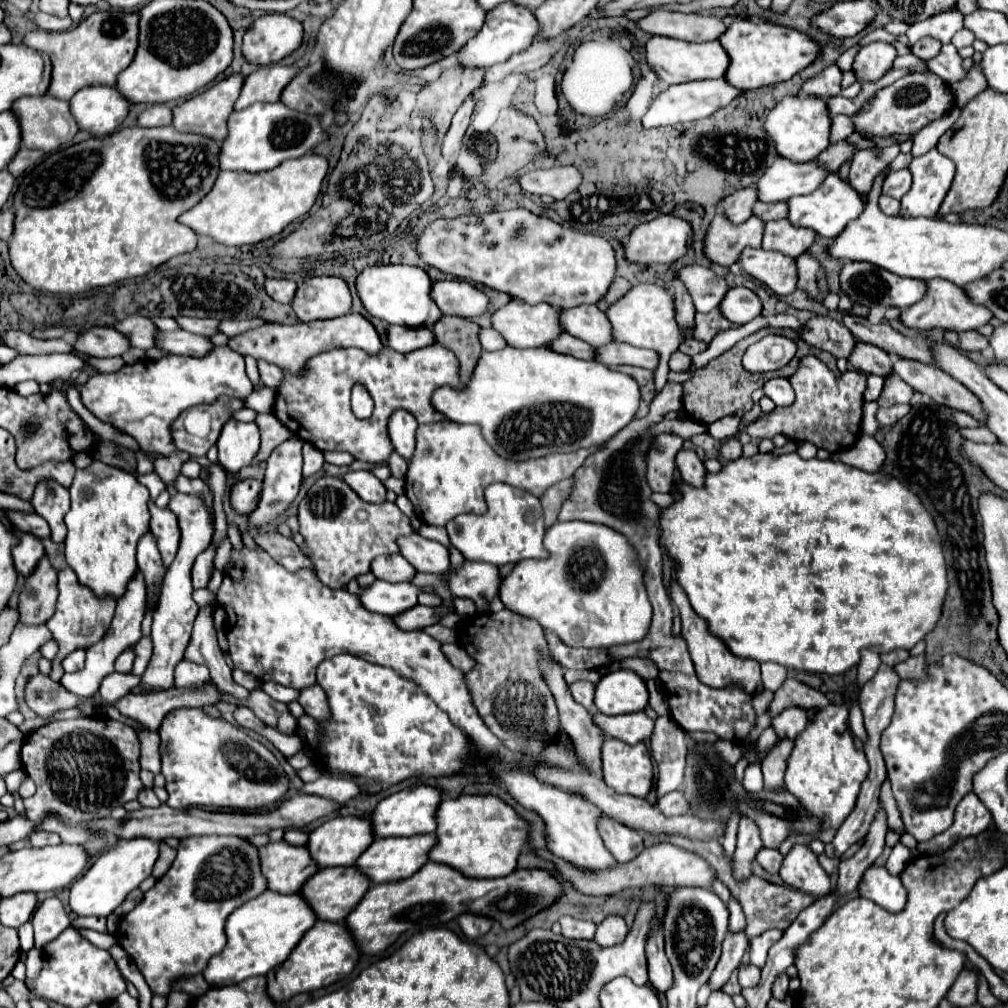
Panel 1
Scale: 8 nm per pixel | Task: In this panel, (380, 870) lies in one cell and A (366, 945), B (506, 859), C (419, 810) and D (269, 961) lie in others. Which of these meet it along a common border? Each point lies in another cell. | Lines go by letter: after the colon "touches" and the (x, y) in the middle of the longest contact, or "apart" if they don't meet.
A: touches (402, 878)
B: touches (433, 846)
C: touches (405, 836)
D: apart

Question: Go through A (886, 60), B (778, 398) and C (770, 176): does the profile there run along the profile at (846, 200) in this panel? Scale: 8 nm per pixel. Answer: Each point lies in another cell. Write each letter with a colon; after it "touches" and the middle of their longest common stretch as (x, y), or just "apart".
A: apart
B: apart
C: touches (809, 192)

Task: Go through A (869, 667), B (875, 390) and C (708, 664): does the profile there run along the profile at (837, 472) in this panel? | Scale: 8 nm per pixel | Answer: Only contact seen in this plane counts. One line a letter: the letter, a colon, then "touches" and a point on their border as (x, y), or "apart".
A: touches (865, 649)
B: apart
C: touches (707, 628)

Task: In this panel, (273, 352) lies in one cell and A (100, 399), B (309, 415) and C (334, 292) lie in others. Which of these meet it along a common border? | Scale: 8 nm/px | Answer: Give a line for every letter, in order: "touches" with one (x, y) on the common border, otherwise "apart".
A: touches (235, 350)
B: touches (330, 350)
C: touches (323, 319)

